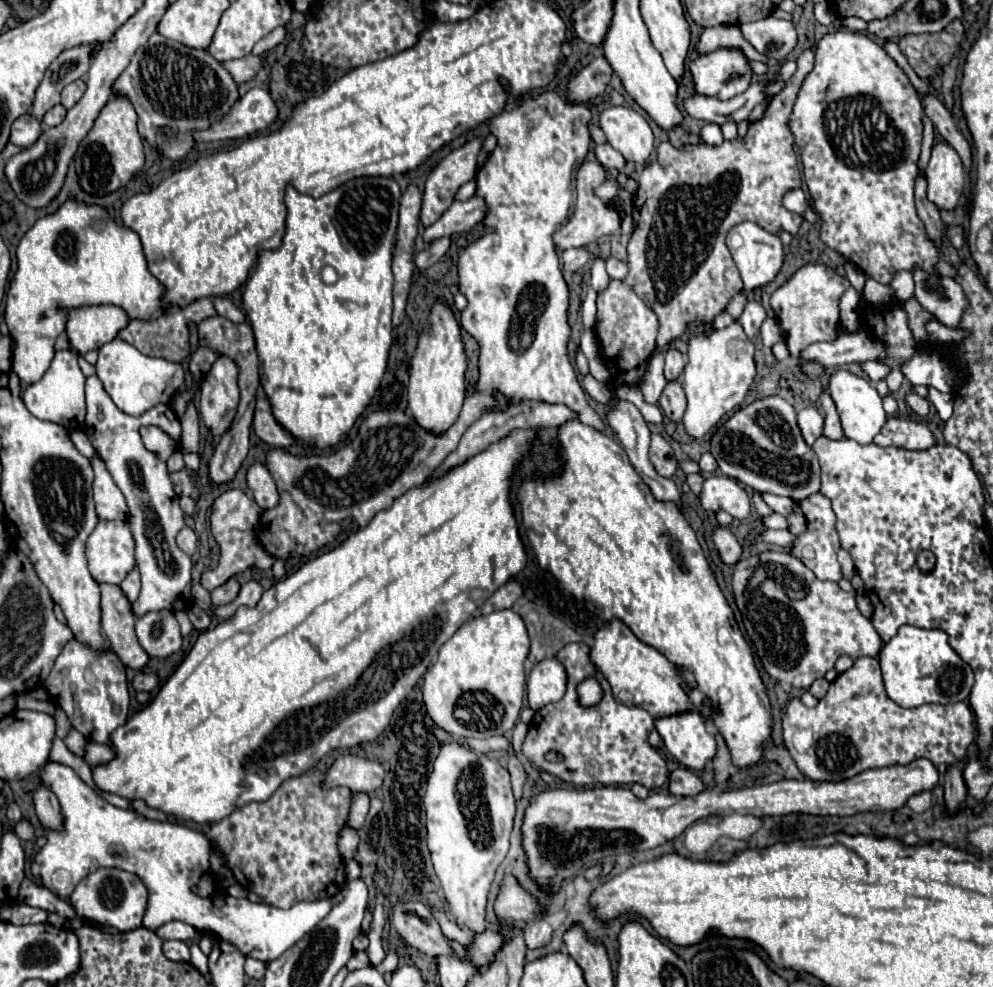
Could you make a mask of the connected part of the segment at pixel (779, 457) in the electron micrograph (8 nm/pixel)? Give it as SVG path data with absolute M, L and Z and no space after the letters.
M769 396L737 410L711 438L711 454L721 472L751 486L757 492L771 492L801 502L821 488L821 466L813 448L803 440L797 426L795 408L779 398Z

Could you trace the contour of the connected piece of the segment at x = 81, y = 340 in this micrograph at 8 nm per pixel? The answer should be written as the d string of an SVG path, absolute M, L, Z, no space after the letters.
M113 304L67 308L67 336L71 352L83 356L99 350L103 344L117 338L117 334L131 322L129 314Z

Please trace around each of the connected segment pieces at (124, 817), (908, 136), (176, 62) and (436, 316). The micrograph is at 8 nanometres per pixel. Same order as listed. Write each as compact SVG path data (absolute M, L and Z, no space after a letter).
M49 762L41 772L41 784L49 786L61 804L61 816L63 826L61 830L49 830L47 832L47 844L41 848L41 852L35 856L31 864L31 876L47 886L51 892L55 892L59 898L67 900L73 892L73 888L89 874L95 872L97 866L115 866L125 872L137 874L143 884L149 890L149 904L143 916L143 926L149 930L157 930L161 924L171 920L181 920L201 932L215 932L223 942L229 942L239 948L239 952L247 958L261 960L263 964L269 964L271 960L279 958L285 950L295 946L305 934L309 934L333 908L331 900L313 900L313 902L301 902L293 904L291 908L275 908L267 904L249 902L247 898L199 898L195 894L195 886L201 876L210 870L211 844L205 838L203 832L197 832L193 828L187 828L177 822L159 822L149 820L143 814L135 810L121 810L109 802L105 802L99 794L95 794L93 788L89 788L69 766Z
M841 30L827 34L815 52L815 68L805 78L793 106L791 130L801 152L803 176L821 218L821 240L847 262L859 266L881 284L889 284L895 270L921 266L935 272L937 246L927 240L925 228L915 212L913 188L923 138L923 104L895 60L867 34Z
M155 32L145 46L137 48L129 66L117 76L113 82L113 96L127 98L137 116L139 116L139 134L143 140L149 142L151 148L159 150L159 154L167 156L169 160L183 160L195 148L195 132L207 130L211 124L219 122L229 114L229 110L239 102L239 86L233 76L225 70L221 62L217 62L207 50L195 50L173 42L159 32Z
M445 304L431 308L431 334L419 336L419 346L411 364L409 378L409 414L433 436L443 436L459 418L465 400L467 358L459 338L459 324Z

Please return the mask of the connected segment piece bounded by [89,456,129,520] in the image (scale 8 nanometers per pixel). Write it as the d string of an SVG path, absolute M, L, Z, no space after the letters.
M99 456L89 458L95 480L93 480L93 498L97 506L99 520L127 520L127 504L121 490L115 486L111 474L107 472L103 460Z

